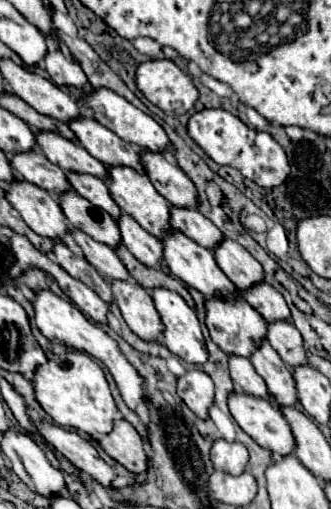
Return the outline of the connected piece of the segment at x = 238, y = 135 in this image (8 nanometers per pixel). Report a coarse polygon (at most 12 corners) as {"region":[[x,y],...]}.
{"region":[[227,110],[195,112],[189,136],[263,188],[289,176],[285,150]]}

